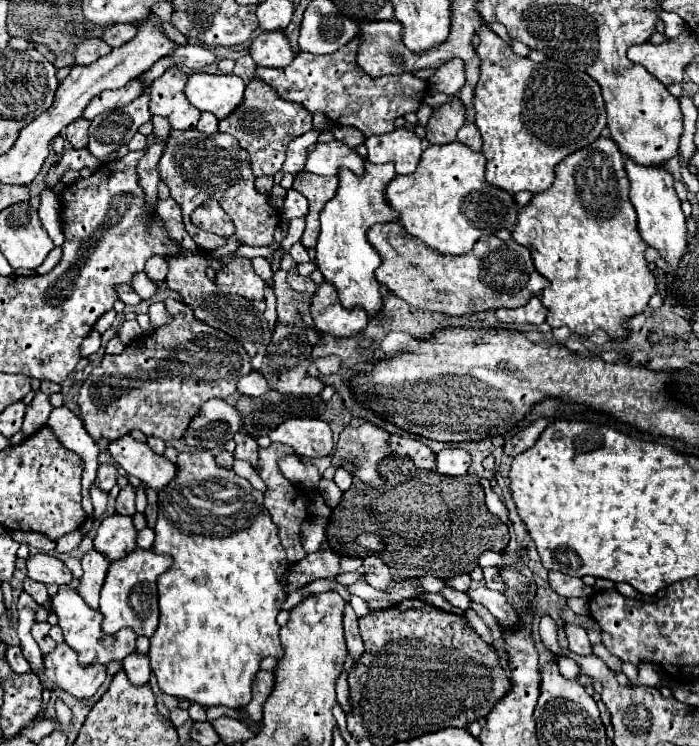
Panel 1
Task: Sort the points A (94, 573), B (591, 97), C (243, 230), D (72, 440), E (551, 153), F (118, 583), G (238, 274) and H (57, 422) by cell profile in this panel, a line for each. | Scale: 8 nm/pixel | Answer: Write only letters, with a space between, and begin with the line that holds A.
A
B E
C
D H
F
G

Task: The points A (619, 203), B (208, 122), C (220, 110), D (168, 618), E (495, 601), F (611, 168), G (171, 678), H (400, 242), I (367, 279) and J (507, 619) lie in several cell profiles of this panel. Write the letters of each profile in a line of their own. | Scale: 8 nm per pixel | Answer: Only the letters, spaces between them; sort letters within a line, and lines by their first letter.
A F
B
C
D G
E J
H
I

